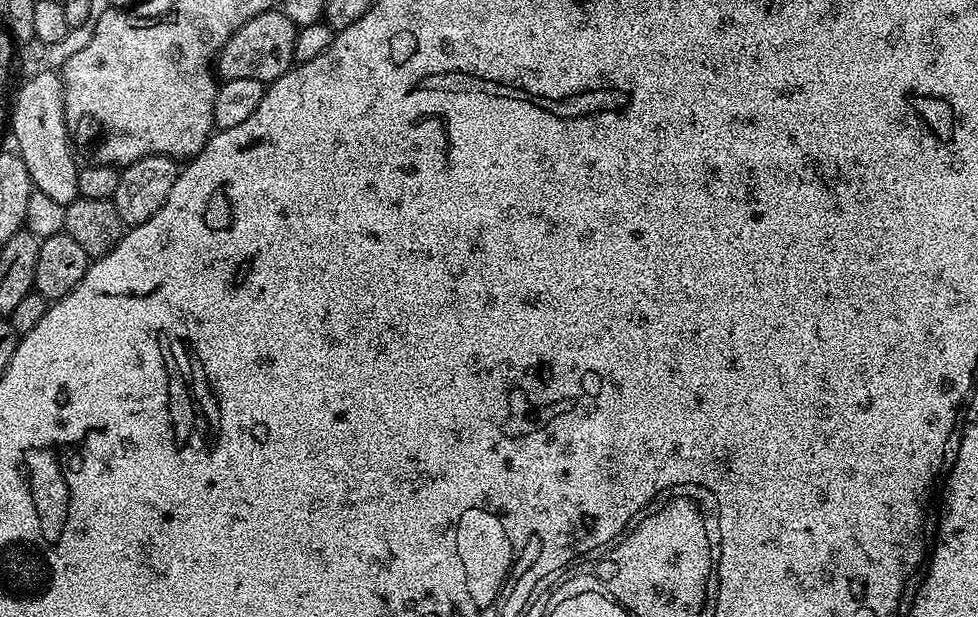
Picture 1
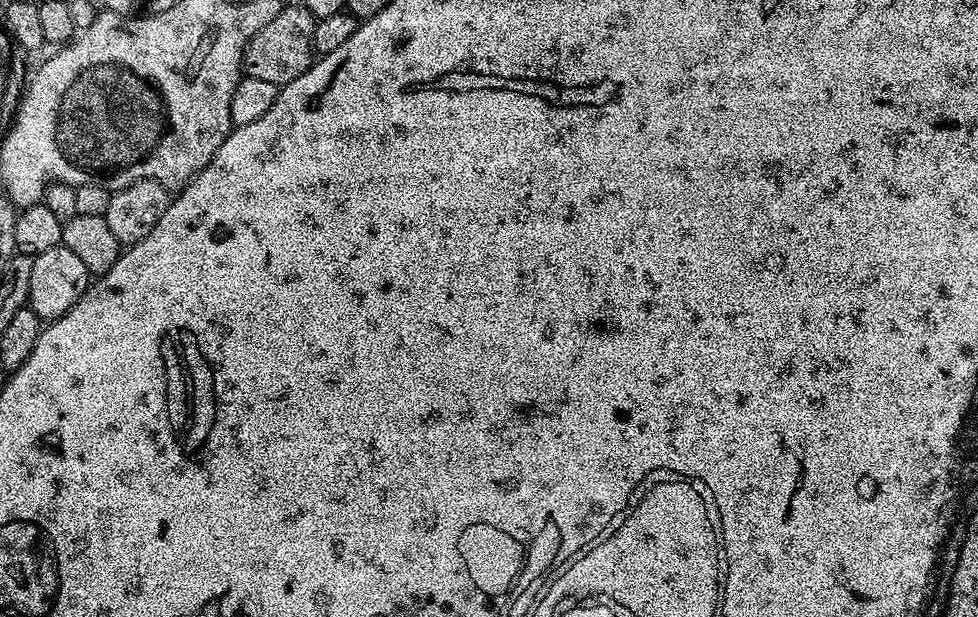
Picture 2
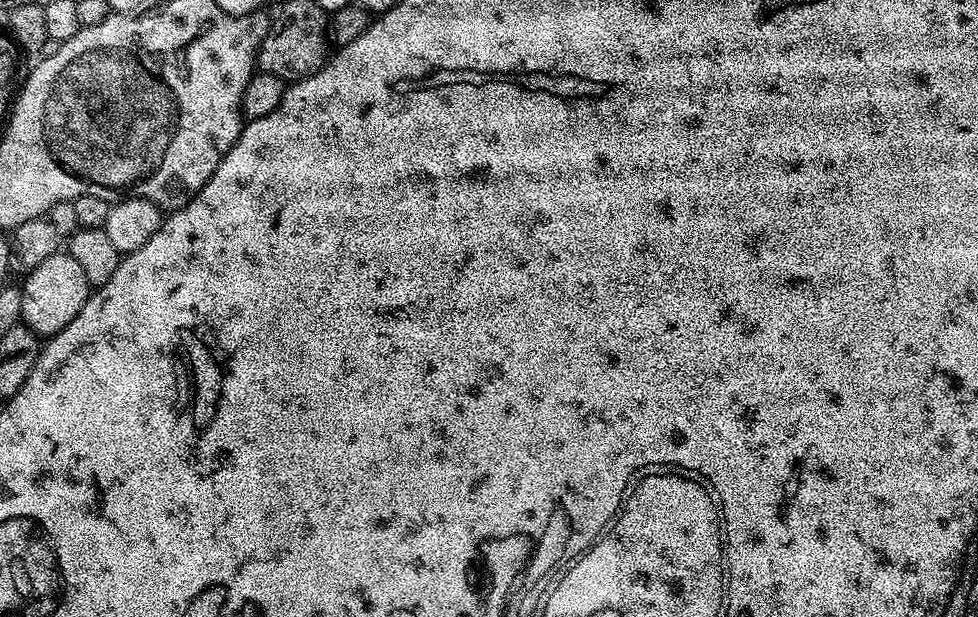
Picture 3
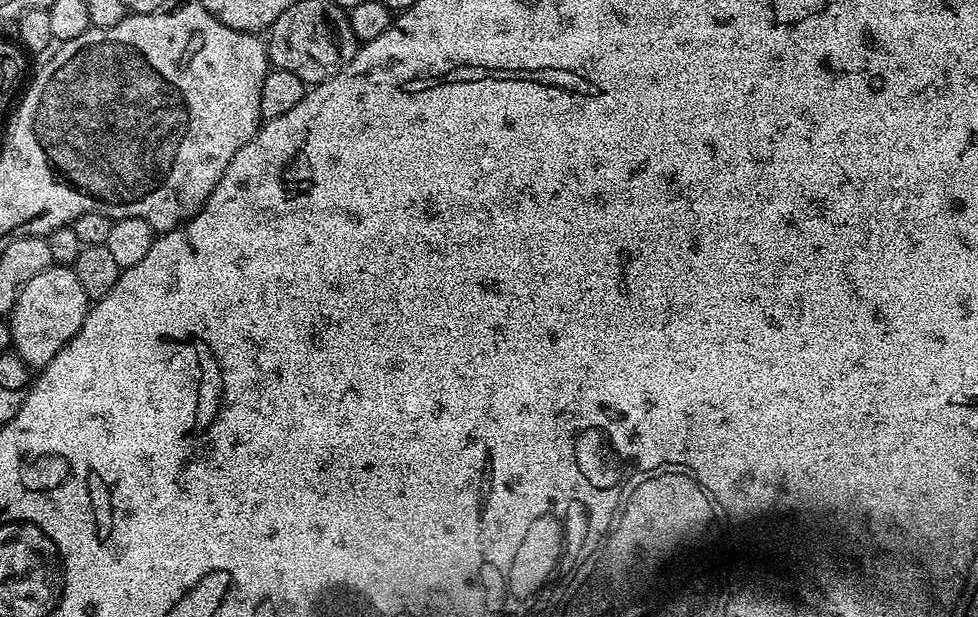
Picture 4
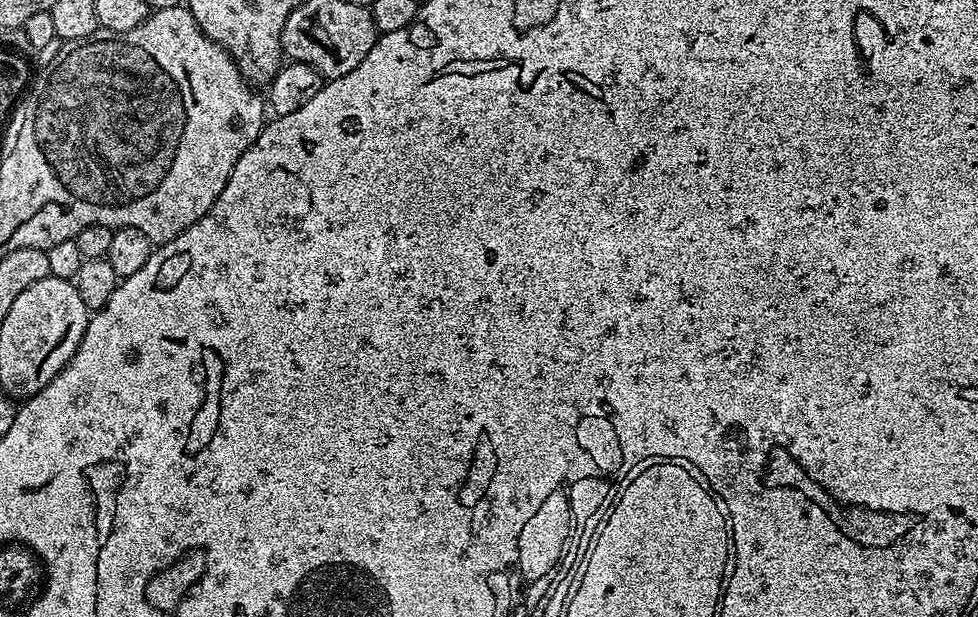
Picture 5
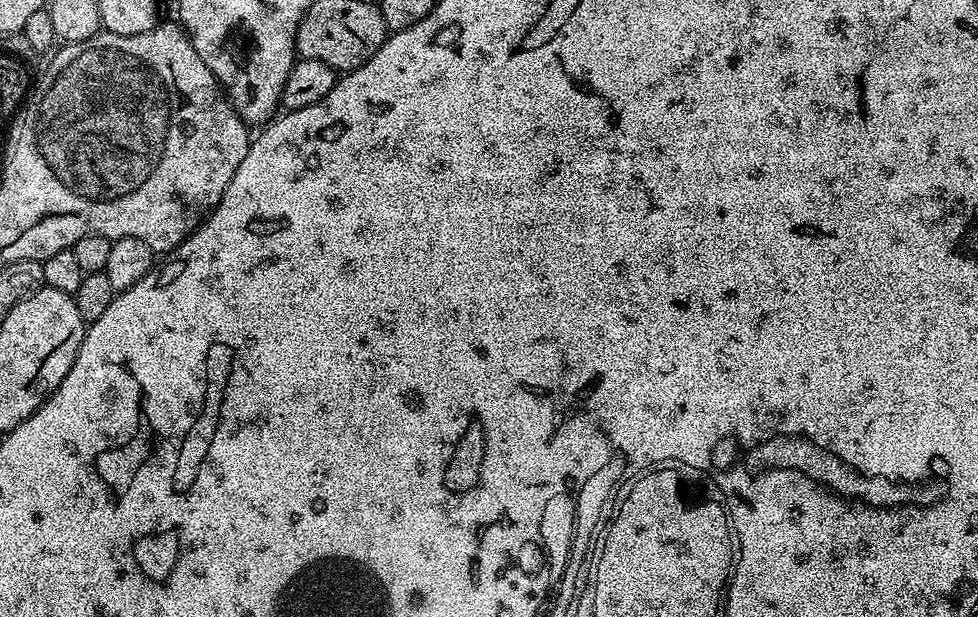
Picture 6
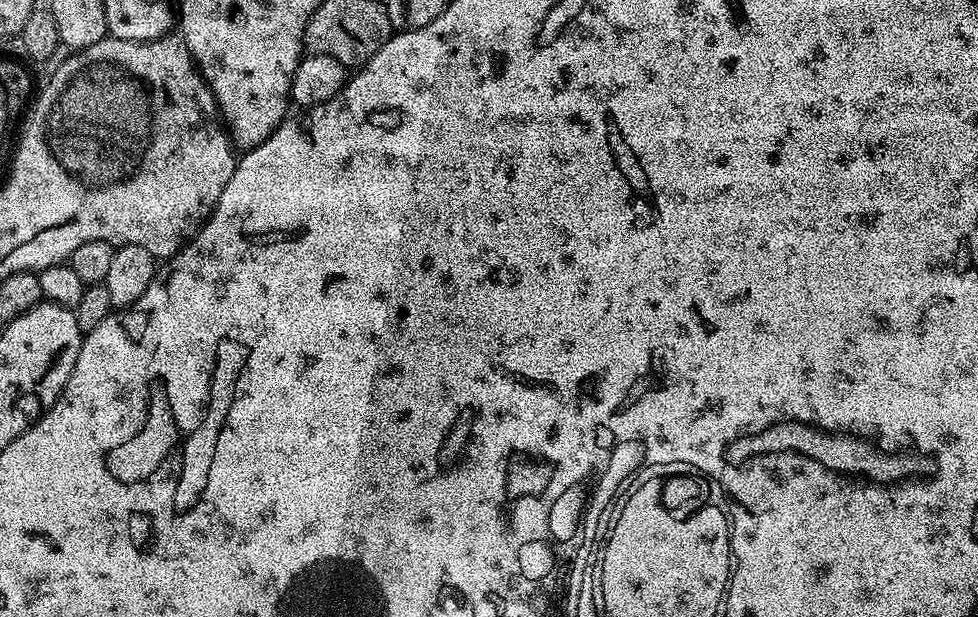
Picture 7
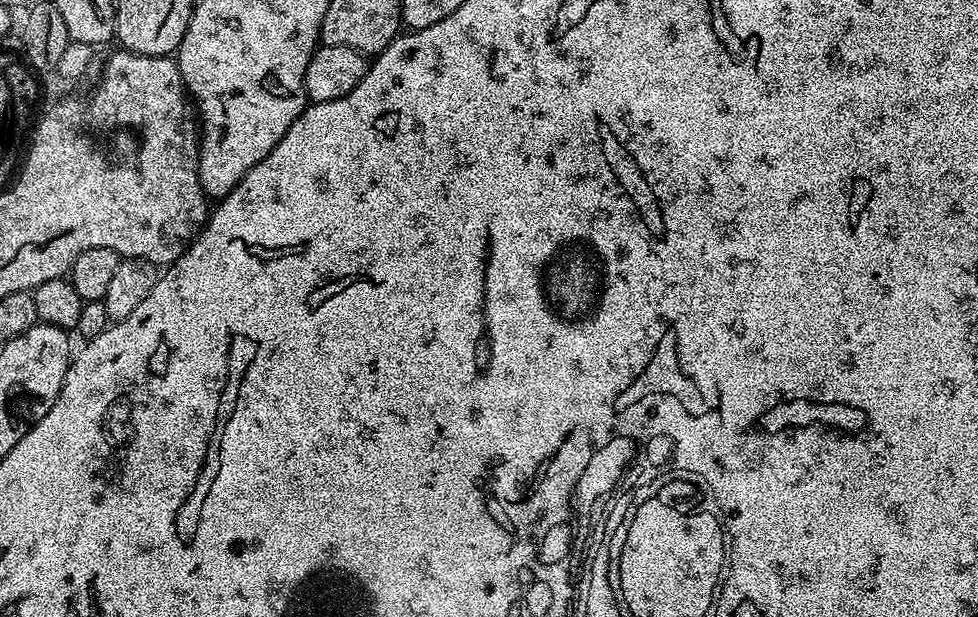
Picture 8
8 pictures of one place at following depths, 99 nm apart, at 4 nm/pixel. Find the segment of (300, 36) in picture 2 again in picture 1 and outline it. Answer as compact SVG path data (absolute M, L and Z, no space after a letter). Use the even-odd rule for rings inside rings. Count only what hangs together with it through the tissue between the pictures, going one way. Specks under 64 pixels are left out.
M283 10L263 12L258 14L258 18L250 18L250 22L242 25L222 46L220 55L214 61L215 75L221 81L258 78L258 82L266 86L271 84L294 67L294 42L297 31L296 25Z

